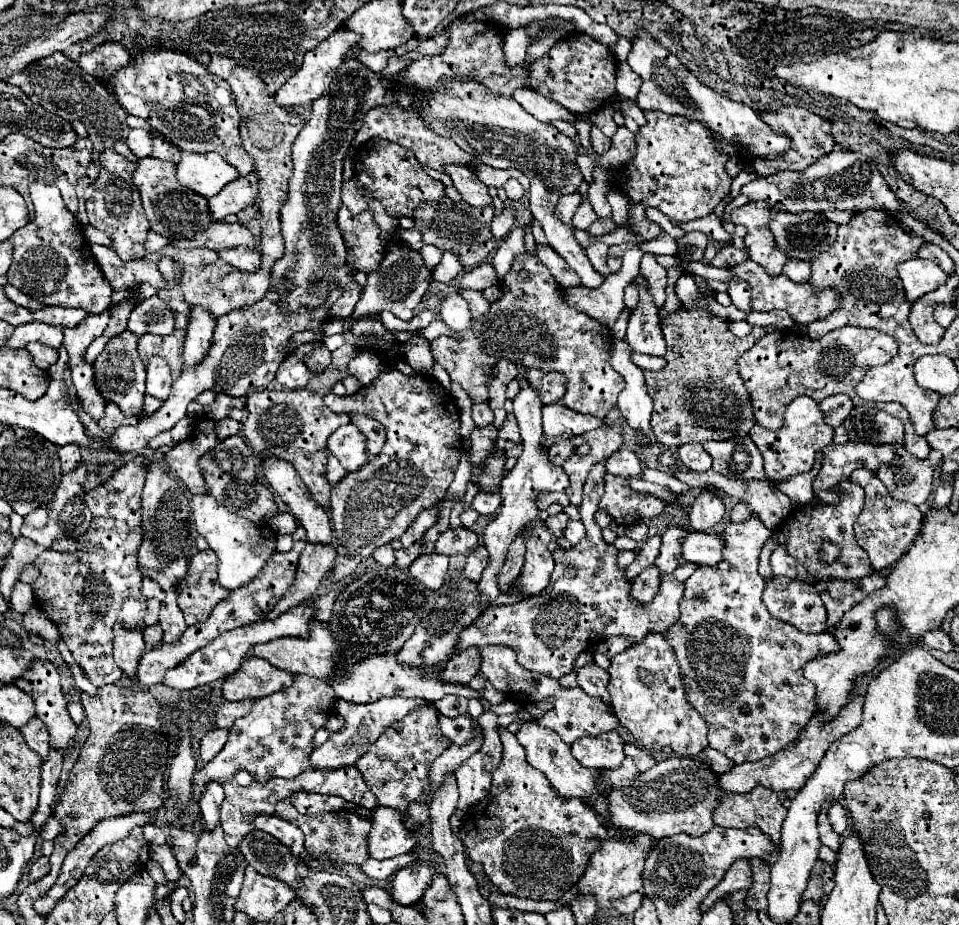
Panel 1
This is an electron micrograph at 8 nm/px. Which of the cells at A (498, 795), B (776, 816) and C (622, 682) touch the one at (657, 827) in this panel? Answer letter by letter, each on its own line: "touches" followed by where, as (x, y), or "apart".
A: touches (601, 823)
B: touches (713, 812)
C: touches (684, 756)

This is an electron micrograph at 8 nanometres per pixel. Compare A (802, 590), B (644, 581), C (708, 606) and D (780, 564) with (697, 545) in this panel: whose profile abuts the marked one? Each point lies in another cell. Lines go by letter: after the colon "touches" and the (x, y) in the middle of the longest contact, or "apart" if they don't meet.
A: apart
B: apart
C: touches (720, 555)
D: apart

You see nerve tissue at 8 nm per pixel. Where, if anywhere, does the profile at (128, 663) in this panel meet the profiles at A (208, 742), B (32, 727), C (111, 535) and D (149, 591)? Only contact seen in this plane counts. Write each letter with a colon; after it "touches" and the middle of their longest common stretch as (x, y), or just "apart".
A: apart
B: apart
C: touches (112, 642)
D: apart

